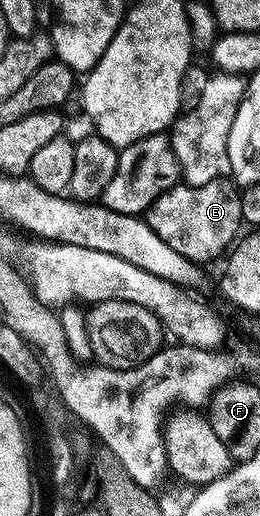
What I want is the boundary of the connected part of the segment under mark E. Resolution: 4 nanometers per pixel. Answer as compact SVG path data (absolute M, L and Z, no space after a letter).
M229 178L207 182L203 186L179 182L155 198L143 219L167 246L171 246L171 250L183 254L188 260L202 262L211 259L243 228L241 193L238 185Z

